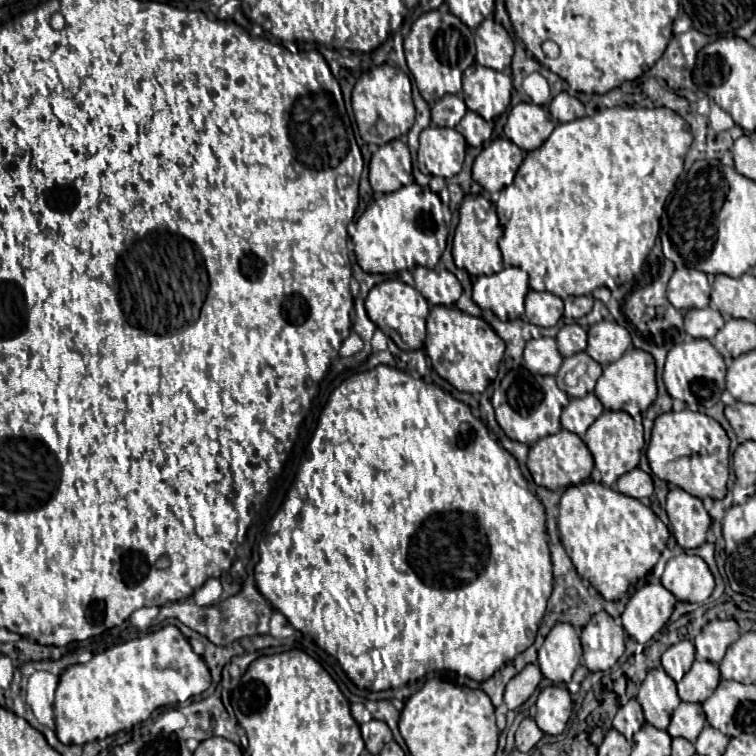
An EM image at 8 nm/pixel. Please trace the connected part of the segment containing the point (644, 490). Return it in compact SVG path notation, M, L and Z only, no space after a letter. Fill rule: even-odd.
M634 468L632 472L624 474L618 478L618 490L626 496L632 496L632 498L650 498L652 492L654 492L654 486L652 486L652 478L640 470L640 468Z

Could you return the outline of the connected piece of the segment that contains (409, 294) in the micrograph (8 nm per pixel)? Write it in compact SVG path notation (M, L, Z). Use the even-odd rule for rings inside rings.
M386 280L382 284L376 284L366 298L366 312L370 320L396 342L398 348L418 350L424 346L428 302L424 300L424 296L420 296L420 292L416 292L416 288L400 280Z

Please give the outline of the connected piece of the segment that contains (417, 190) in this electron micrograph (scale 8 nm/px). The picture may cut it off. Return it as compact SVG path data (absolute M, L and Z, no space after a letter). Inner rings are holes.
M408 184L376 198L356 222L356 234L352 236L360 268L368 274L398 274L414 266L434 268L448 240L448 226L434 212L443 212L439 195L418 184Z

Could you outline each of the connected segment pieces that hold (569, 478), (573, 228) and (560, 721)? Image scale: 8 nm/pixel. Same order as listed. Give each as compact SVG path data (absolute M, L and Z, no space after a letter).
M560 430L558 434L552 434L552 436L546 436L546 438L538 440L530 448L526 464L528 464L528 470L534 478L534 482L538 486L548 488L548 490L558 490L558 488L568 488L568 486L582 484L584 480L590 478L592 468L594 468L592 454L588 452L582 438L578 434L568 432L568 430Z
M638 105L617 106L606 108L594 116L558 124L554 128L554 132L550 134L550 138L538 150L528 152L528 156L524 158L522 166L516 172L516 180L500 192L500 200L498 200L496 208L498 208L500 224L504 228L504 234L500 238L500 252L502 252L504 267L524 268L524 272L528 272L528 276L530 276L532 290L538 290L538 292L548 290L560 298L592 294L600 286L610 289L610 287L630 282L641 271L652 246L655 245L660 230L660 219L665 212L666 198L674 190L676 180L682 174L684 156L686 156L690 144L692 144L692 134L690 134L688 124L676 112L672 112L668 108L649 109Z
M548 686L538 696L538 728L544 734L562 734L572 714L570 692L562 686Z

